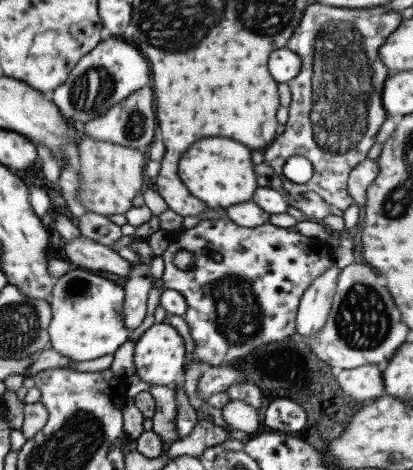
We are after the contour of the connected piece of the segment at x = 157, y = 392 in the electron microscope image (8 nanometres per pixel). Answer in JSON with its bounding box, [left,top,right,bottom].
[147,383,178,444]

